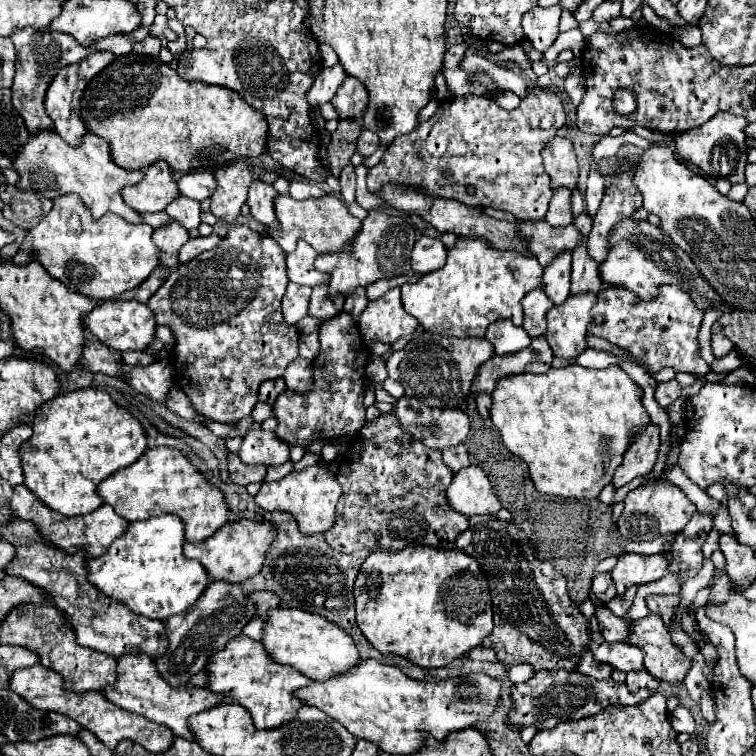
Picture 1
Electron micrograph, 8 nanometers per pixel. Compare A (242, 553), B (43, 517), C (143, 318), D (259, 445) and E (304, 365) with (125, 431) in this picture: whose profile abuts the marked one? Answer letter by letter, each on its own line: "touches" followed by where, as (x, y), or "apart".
A: apart
B: touches (56, 510)
C: apart
D: apart
E: apart

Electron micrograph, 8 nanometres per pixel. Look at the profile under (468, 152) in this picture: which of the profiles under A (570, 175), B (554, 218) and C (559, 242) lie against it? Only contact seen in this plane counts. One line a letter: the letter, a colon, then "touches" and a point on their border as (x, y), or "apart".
A: touches (543, 163)
B: touches (548, 204)
C: touches (531, 221)

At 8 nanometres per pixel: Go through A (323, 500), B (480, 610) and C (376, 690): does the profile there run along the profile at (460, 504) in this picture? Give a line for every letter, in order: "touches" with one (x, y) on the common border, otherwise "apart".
A: apart
B: apart
C: apart

